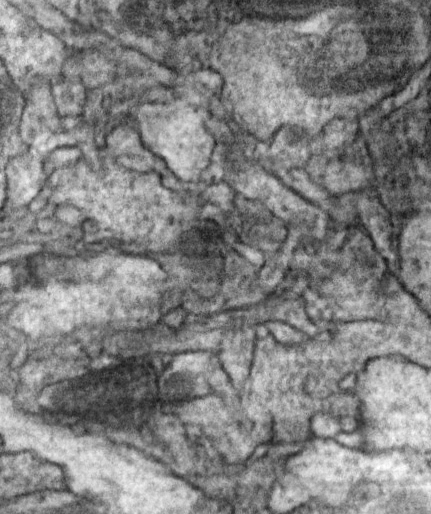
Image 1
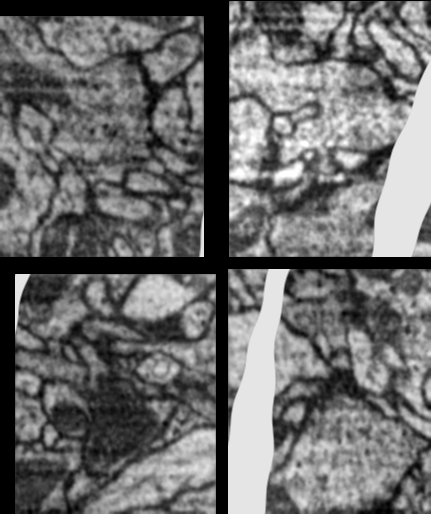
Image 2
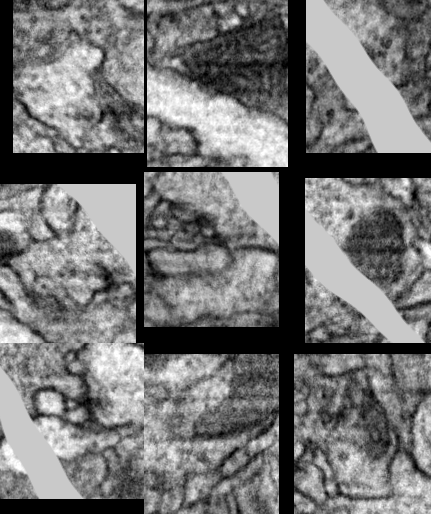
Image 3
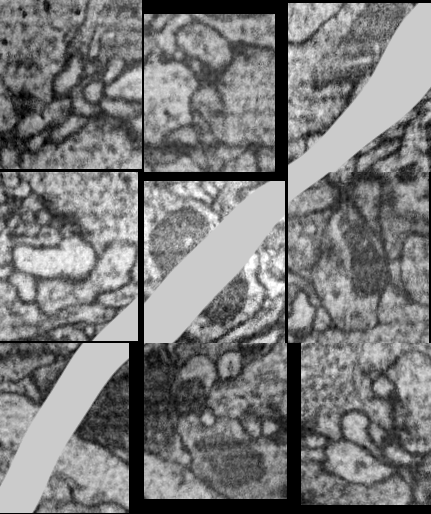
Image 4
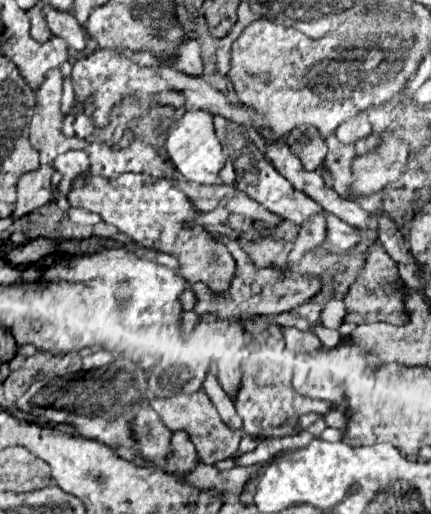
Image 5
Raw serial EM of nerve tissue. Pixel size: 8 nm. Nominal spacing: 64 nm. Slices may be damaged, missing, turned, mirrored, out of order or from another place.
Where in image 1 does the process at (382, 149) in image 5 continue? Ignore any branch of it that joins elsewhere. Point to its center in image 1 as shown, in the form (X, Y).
(339, 177)

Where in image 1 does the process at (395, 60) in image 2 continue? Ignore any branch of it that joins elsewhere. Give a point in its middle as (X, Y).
(237, 351)

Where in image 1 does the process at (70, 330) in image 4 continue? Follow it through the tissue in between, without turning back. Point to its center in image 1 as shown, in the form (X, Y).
(103, 361)

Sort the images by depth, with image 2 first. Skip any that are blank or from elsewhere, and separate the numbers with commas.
2, 4, 3, 1, 5

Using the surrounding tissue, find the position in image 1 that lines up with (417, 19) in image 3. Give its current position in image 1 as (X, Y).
(94, 49)

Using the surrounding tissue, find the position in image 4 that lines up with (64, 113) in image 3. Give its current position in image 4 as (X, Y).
(152, 145)

